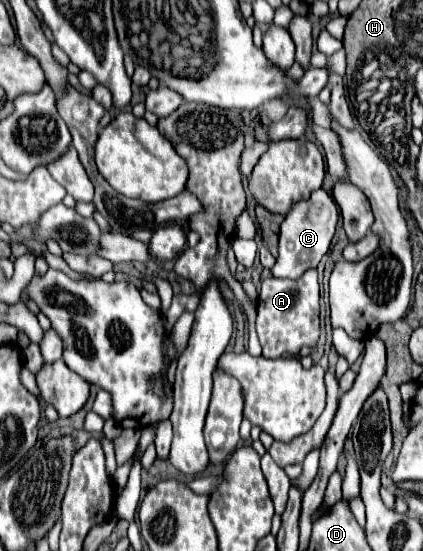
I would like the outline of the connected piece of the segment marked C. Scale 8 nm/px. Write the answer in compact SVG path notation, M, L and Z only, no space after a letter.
M315 190L309 200L295 202L291 210L287 212L285 220L281 222L279 230L279 256L275 266L271 268L271 274L275 278L299 278L305 270L317 268L319 260L327 254L329 244L335 234L335 226L339 220L337 204L333 202L331 194L321 190Z

